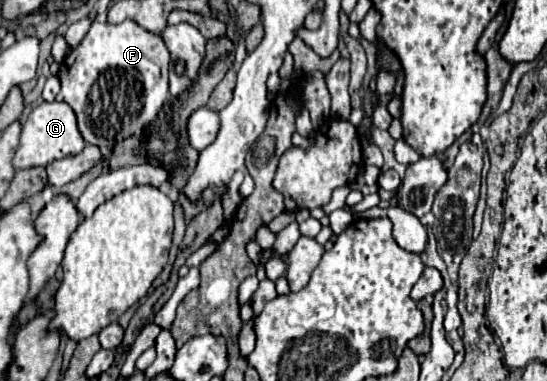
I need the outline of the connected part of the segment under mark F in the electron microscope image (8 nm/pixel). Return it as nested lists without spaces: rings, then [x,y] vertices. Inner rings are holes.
[[[130,19],[118,25],[94,21],[80,45],[60,65],[62,89],[56,101],[72,107],[86,143],[110,151],[124,139],[140,137],[171,100],[169,64],[170,51],[162,35],[146,31]]]

